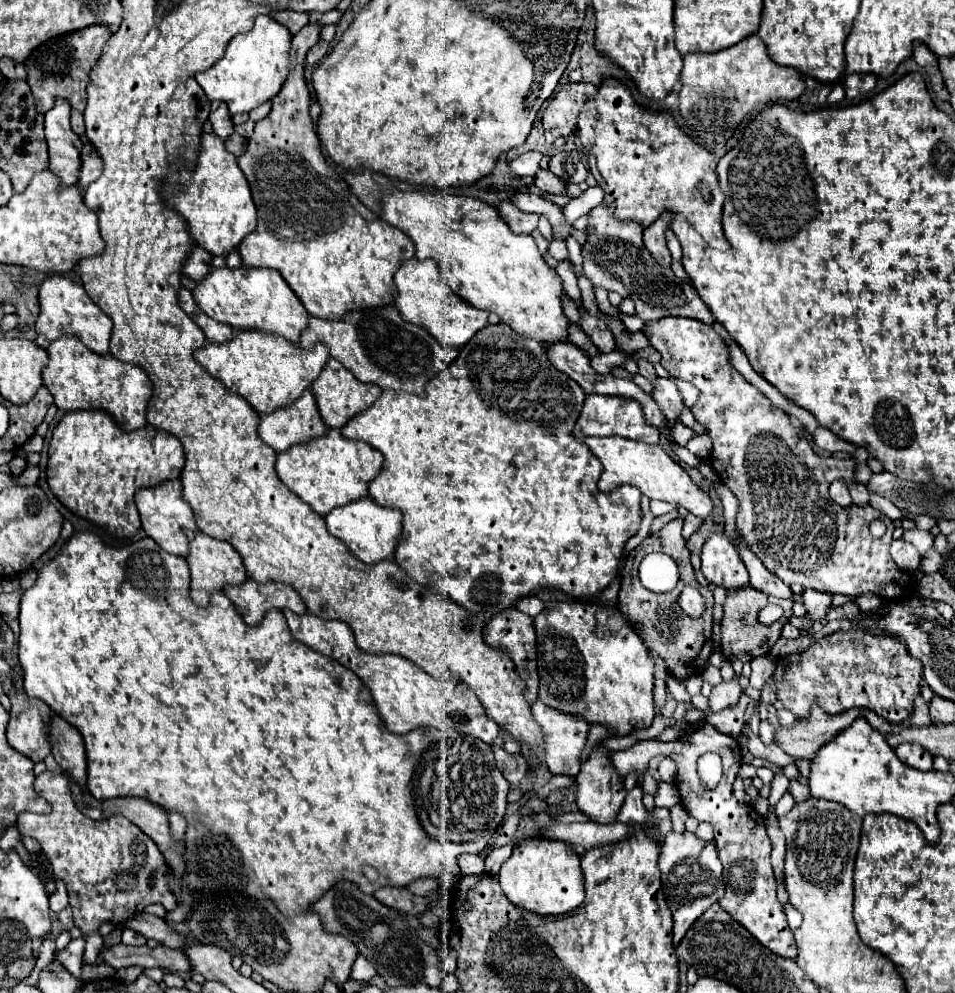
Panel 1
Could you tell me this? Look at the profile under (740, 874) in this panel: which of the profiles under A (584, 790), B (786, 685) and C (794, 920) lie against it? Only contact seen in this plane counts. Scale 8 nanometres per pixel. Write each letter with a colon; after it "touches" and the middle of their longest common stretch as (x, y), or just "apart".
A: touches (614, 768)
B: apart
C: touches (786, 919)

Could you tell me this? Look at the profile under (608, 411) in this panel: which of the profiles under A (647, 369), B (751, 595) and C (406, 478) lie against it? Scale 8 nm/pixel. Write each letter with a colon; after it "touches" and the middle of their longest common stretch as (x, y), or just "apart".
A: apart
B: apart
C: touches (580, 410)

